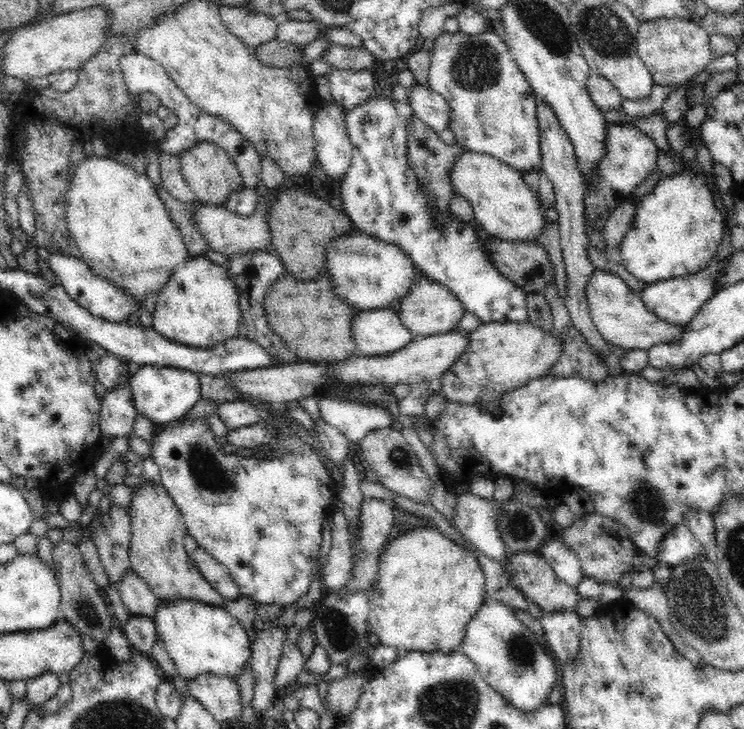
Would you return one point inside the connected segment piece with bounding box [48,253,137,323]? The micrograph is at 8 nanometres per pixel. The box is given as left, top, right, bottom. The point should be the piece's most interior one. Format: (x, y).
(102, 300)

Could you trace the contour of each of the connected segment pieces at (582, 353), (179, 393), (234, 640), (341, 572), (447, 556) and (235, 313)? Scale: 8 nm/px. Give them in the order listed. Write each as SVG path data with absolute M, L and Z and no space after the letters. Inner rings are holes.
M554 277L548 282L542 295L551 308L550 310L553 316L552 329L554 329L554 333L558 333L563 339L563 354L552 368L549 376L582 377L592 381L602 381L604 378L608 377L608 367L607 364L604 363L604 359L600 359L600 356L595 355L595 352L590 348L590 345L586 342L584 336L575 329L568 308L566 307L564 300L558 295Z
M150 364L136 367L130 379L130 385L137 414L159 425L181 419L201 399L200 380L197 375L190 370L174 367Z
M156 598L157 609L155 622L157 636L165 645L173 663L176 665L177 674L187 681L194 680L200 675L216 675L225 678L238 679L238 673L251 658L251 644L248 641L247 629L240 621L232 616L222 606L209 605L206 603L195 602L193 600L174 600L174 602L160 602Z
M336 511L329 520L332 534L328 560L323 566L321 582L325 592L335 592L345 588L352 578L353 558L351 555L350 532L344 512Z
M429 523L418 527L412 526L407 531L394 538L394 540L388 542L383 550L383 555L379 557L379 573L377 574L376 583L374 584L372 597L369 602L368 623L370 630L379 636L380 644L400 650L402 653L420 651L421 654L434 654L434 652L436 652L450 655L453 652L460 652L460 646L463 642L467 624L470 622L471 616L474 616L478 612L480 606L482 606L483 602L487 599L484 588L486 584L485 580L486 577L484 577L484 572L480 567L480 563L478 563L478 559L476 559L473 553L470 553L468 549L444 536Z
M192 256L175 270L160 302L153 307L151 327L172 342L189 347L215 347L239 336L242 323L239 288L224 266L216 266L206 257Z

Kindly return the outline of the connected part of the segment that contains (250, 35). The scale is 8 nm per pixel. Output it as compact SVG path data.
M219 4L219 15L228 32L234 33L244 44L259 47L278 35L280 19L267 13L251 12L245 7Z

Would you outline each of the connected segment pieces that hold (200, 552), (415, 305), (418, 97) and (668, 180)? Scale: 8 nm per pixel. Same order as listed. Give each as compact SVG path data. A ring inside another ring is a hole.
M185 534L183 545L202 576L220 593L225 600L242 596L239 585L232 580L228 569L204 550L189 534Z
M424 275L416 278L415 283L412 284L412 292L408 292L408 296L398 306L400 311L397 315L401 326L407 328L414 337L441 335L452 331L454 327L458 328L462 316L466 314L460 300L448 288L441 287L440 283L433 282Z
M415 82L407 95L415 117L424 121L432 131L440 132L448 126L450 105L441 94Z
M673 173L672 176L662 177L650 194L637 202L632 226L619 243L623 250L621 264L630 275L647 284L696 273L706 268L720 251L725 236L724 218L722 212L714 206L712 194L706 196L706 186L699 173L692 176Z

